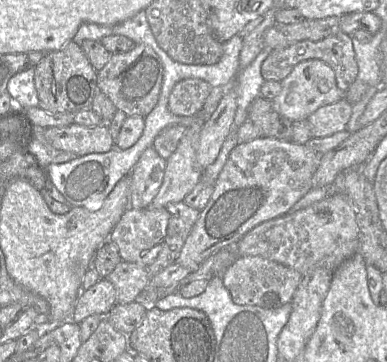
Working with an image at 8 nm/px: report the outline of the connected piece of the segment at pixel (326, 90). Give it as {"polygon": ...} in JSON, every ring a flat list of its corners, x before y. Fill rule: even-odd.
{"polygon":[[318,59,299,62,280,83,281,92,271,102,274,110,291,122,306,120,319,107,335,103,345,96,336,84,333,69]]}

